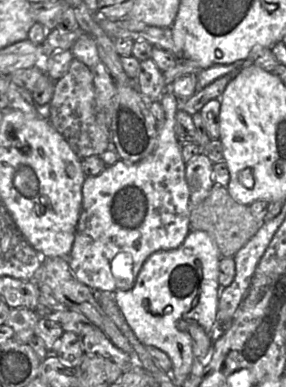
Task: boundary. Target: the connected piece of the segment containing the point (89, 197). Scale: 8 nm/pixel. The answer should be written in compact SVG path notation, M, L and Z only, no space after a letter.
M171 87L158 99L165 113L158 145L153 154L138 163L117 161L100 174L87 177L82 188L82 206L75 238L67 257L77 278L92 290L127 291L131 289L145 260L159 250L178 247L190 232L189 187L186 182L186 163L182 158L182 144L175 134L177 98Z

